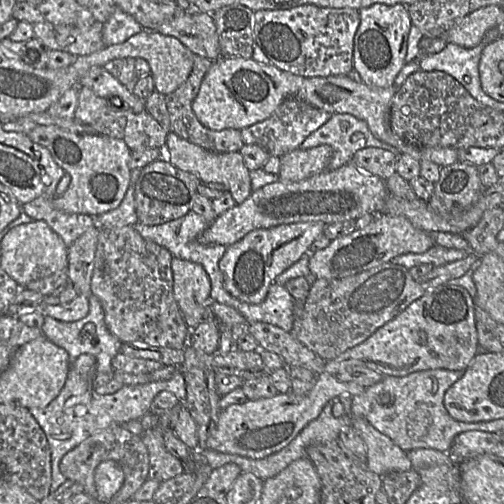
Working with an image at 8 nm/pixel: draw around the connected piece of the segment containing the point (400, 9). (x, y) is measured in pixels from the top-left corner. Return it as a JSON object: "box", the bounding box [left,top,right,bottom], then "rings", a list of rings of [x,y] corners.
{"box":[353,3,412,88],"rings":[[[375,3],[358,10],[360,24],[354,37],[353,66],[360,80],[380,88],[394,84],[397,74],[406,63],[408,35],[412,22],[404,4]]]}

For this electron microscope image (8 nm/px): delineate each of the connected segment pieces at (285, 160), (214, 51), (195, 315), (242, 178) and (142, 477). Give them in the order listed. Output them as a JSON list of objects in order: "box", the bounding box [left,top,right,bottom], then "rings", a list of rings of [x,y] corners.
[{"box":[278,144,332,182],"rings":[[[322,144],[309,149],[297,148],[280,157],[278,181],[297,182],[325,170],[332,157],[332,148]]]},{"box":[154,11,221,61],"rings":[[[185,11],[163,22],[154,31],[177,38],[195,55],[211,61],[221,57],[213,13]]]},{"box":[173,257,211,329],"rings":[[[174,257],[173,294],[190,329],[208,319],[211,281],[202,265]]]},{"box":[162,132,253,204],"rings":[[[173,132],[166,136],[162,158],[177,168],[196,175],[203,183],[220,183],[229,192],[236,204],[244,202],[253,192],[251,189],[250,170],[246,167],[239,151],[219,153],[208,151],[198,145],[190,143]]]},{"box":[59,425,149,503],"rings":[[[114,425],[100,430],[63,456],[59,466],[60,472],[65,476],[66,480],[83,485],[83,493],[95,497],[94,472],[96,467],[103,461],[115,461],[122,467],[124,481],[112,500],[118,503],[130,500],[136,491],[149,479],[149,454],[142,436],[133,434],[121,425]]]}]

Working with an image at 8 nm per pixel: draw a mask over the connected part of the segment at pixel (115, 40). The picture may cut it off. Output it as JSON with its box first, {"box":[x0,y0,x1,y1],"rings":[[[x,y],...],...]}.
{"box":[102,6,143,46],"rings":[[[117,6],[103,24],[102,41],[105,46],[121,44],[142,30],[143,27],[132,15]]]}

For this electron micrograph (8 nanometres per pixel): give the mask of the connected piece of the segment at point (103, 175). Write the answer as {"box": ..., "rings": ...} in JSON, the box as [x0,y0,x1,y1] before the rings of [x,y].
{"box":[27,125,131,217],"rings":[[[37,125],[27,135],[34,143],[48,149],[56,164],[71,177],[66,191],[52,200],[56,209],[97,217],[119,206],[131,176],[128,166],[131,151],[123,140],[98,134],[73,133],[55,125]]]}

